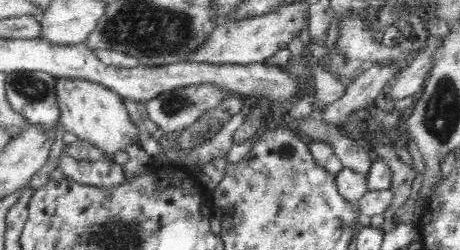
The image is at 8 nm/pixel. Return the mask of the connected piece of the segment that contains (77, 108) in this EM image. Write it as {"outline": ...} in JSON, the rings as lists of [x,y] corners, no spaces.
{"outline":[[[58,77],[56,100],[60,106],[59,123],[63,131],[70,131],[77,139],[92,144],[106,158],[112,159],[116,153],[127,151],[128,147],[140,144],[141,141],[141,131],[130,119],[130,113],[126,110],[123,99],[103,86],[88,81]]]}

